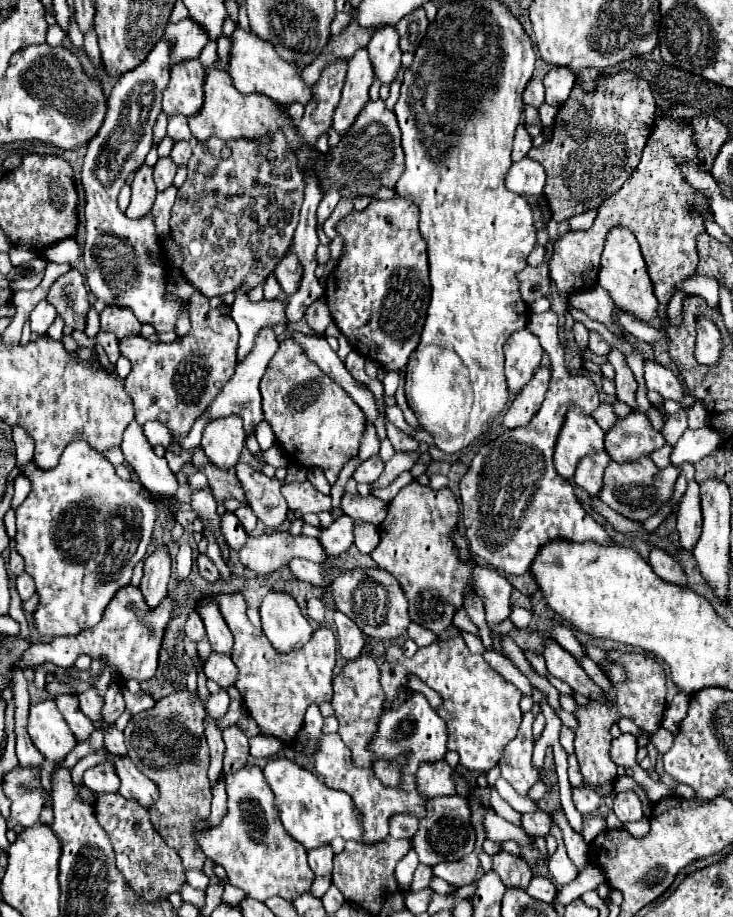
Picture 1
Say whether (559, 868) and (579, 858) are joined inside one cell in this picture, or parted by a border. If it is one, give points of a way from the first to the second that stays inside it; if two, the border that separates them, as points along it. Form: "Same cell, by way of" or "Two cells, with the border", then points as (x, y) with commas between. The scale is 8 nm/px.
Two cells, with the border (551, 815), (561, 828), (568, 858), (572, 860), (577, 871), (580, 872)

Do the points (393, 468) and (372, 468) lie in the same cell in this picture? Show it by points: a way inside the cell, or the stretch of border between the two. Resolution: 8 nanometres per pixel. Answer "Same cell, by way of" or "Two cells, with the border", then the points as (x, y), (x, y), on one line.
Two cells, with the border (371, 483), (374, 483), (382, 475), (382, 472), (385, 468), (385, 463)

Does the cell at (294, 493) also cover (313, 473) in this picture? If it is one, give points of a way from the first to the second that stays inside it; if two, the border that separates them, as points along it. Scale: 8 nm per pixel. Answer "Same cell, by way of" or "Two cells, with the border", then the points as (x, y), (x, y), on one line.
Two cells, with the border (307, 481), (310, 481), (311, 485), (314, 485), (314, 488), (318, 490), (319, 493), (330, 495)

